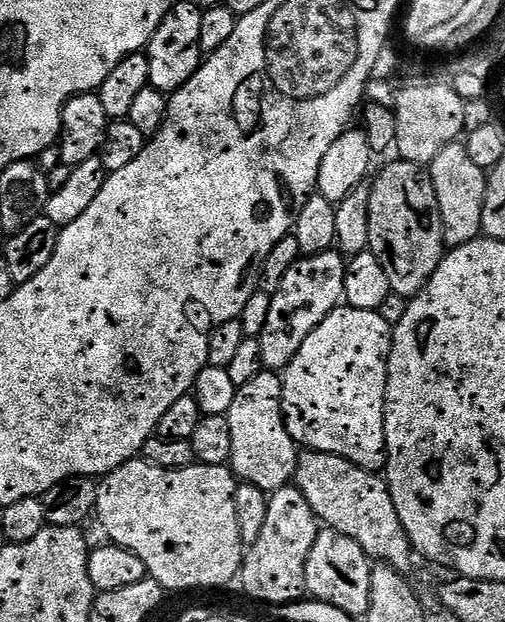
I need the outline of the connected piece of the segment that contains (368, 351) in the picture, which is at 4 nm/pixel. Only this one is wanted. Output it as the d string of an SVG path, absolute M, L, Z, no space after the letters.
M343 304L333 311L313 332L301 352L281 372L283 379L283 423L295 445L304 451L329 453L343 457L353 465L371 468L384 457L383 405L387 402L387 358L391 355L393 327L385 322L378 310L354 310Z

